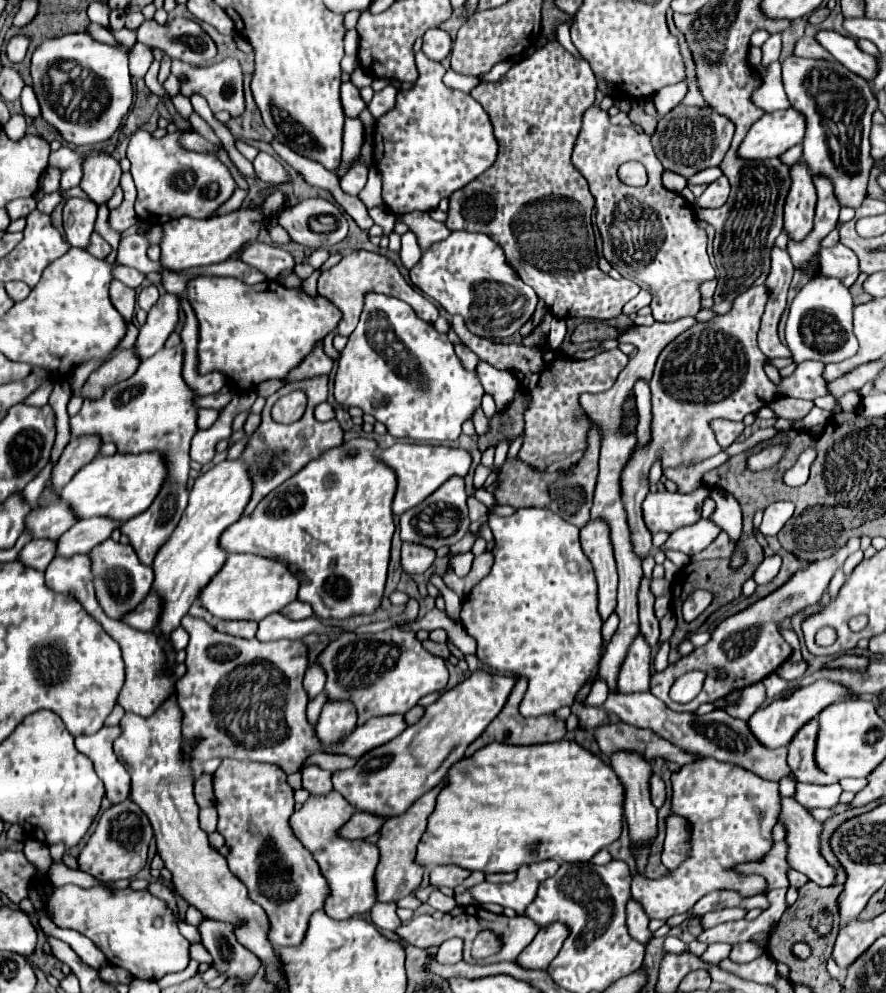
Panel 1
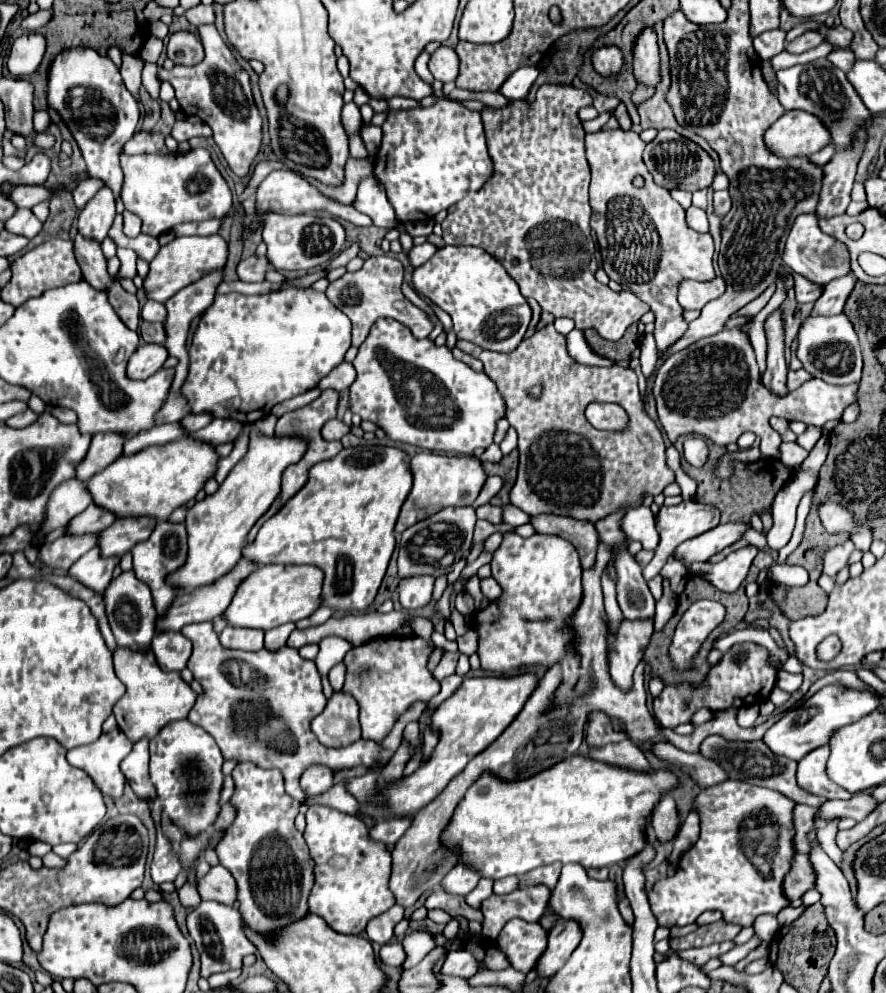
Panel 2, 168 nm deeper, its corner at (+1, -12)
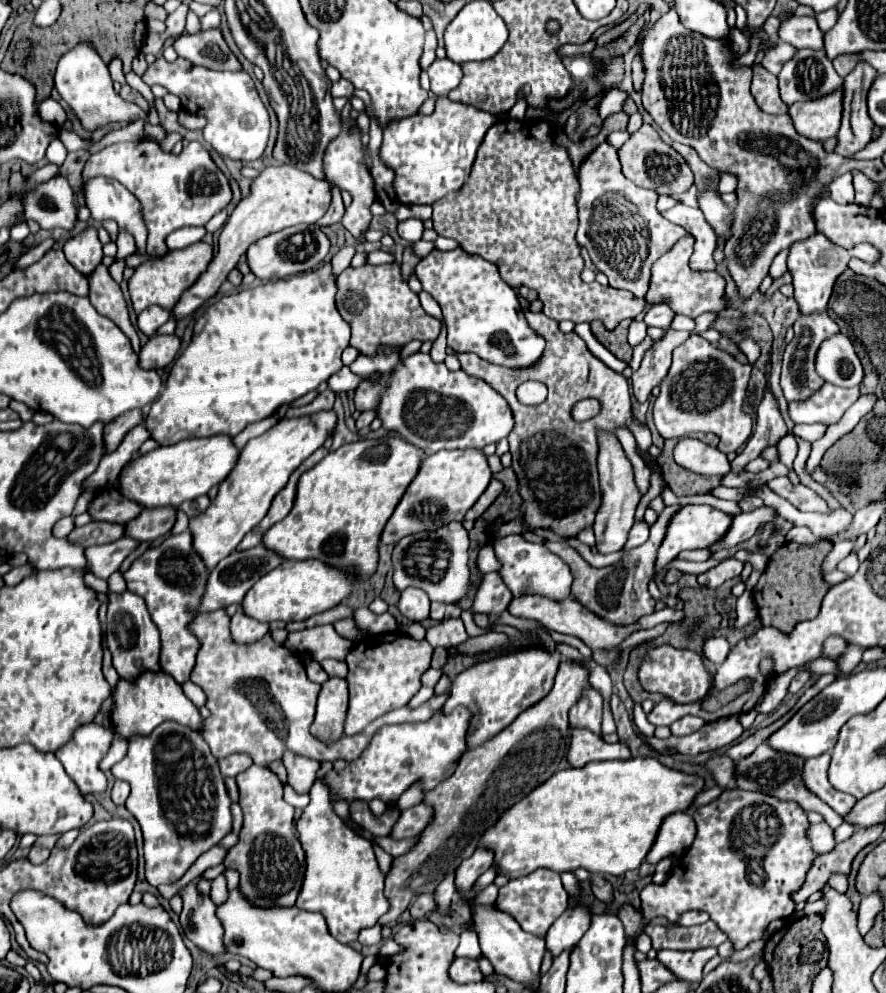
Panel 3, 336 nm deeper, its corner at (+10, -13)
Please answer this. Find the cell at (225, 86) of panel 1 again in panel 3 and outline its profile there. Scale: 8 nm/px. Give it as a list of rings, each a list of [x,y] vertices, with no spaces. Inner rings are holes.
[[[160,56],[154,64],[148,66],[142,80],[148,86],[160,84],[170,94],[176,94],[182,100],[182,108],[186,108],[186,112],[206,116],[208,124],[204,128],[204,140],[220,156],[252,162],[264,154],[270,134],[270,120],[266,106],[260,102],[254,82],[246,72],[214,72],[180,57],[174,62],[167,62]]]

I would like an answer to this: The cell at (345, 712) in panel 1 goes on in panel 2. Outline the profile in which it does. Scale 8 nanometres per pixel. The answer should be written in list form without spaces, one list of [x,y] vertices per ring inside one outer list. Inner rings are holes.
[[[333,693],[333,697],[327,701],[327,707],[323,709],[323,713],[313,719],[311,729],[325,747],[343,747],[361,737],[361,727],[359,727],[357,715],[359,715],[359,707],[351,695]]]

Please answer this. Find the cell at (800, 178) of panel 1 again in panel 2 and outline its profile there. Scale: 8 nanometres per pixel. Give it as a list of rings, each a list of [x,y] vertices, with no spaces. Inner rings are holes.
[[[801,213],[793,227],[791,227],[791,233],[787,237],[787,243],[785,243],[785,253],[783,253],[783,263],[793,269],[795,273],[811,279],[813,283],[819,283],[819,285],[827,285],[831,279],[835,277],[841,277],[845,273],[849,273],[849,253],[845,251],[845,245],[843,243],[837,243],[837,239],[825,235],[821,229],[819,229],[819,223],[817,223],[817,217],[815,213]]]

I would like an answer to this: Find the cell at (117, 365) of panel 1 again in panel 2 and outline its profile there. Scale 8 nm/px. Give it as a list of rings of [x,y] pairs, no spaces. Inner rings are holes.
[[[141,343],[127,363],[127,377],[129,379],[147,379],[157,369],[161,369],[165,359],[167,359],[165,347]]]

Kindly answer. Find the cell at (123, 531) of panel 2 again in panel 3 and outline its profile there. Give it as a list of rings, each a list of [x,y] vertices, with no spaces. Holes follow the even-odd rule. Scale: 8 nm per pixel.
[[[144,508],[142,514],[132,520],[132,524],[126,524],[128,532],[126,536],[132,536],[140,542],[152,542],[160,536],[166,536],[172,526],[176,524],[178,508]]]

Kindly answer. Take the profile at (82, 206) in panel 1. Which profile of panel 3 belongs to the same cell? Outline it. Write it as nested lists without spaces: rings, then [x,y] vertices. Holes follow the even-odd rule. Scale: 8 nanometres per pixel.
[[[100,264],[100,268],[96,268],[96,272],[90,276],[90,302],[96,306],[96,310],[102,316],[110,318],[112,322],[116,322],[120,326],[120,330],[130,338],[134,352],[138,354],[140,338],[128,318],[126,300],[122,296],[120,286],[112,280],[112,276],[104,264]]]

